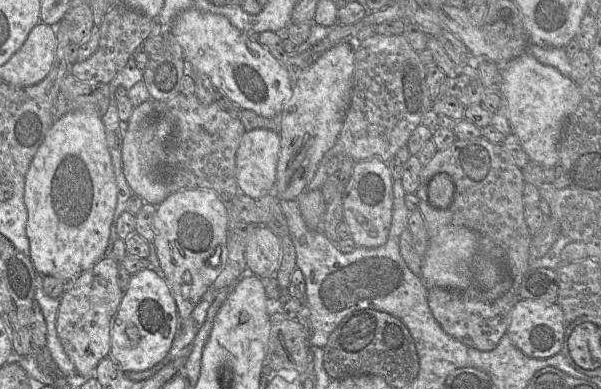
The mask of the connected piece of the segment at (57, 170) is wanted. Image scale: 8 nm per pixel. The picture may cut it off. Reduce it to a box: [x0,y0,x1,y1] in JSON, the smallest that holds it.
[25,111,117,281]

